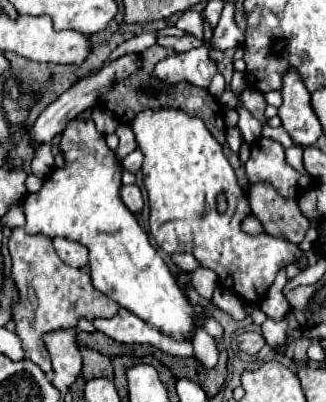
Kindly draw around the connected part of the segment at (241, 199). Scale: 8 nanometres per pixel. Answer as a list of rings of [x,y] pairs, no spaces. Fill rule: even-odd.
[[[146,109],[140,115],[136,115],[132,131],[136,135],[138,149],[144,153],[142,177],[144,177],[144,187],[148,191],[150,233],[156,239],[158,247],[166,253],[192,253],[202,267],[208,267],[216,273],[218,285],[222,289],[234,293],[246,305],[262,305],[270,285],[276,279],[276,273],[282,267],[294,263],[302,255],[302,249],[284,239],[276,239],[268,233],[252,237],[240,231],[240,219],[244,219],[244,215],[248,215],[250,211],[248,193],[238,185],[234,169],[224,157],[220,143],[216,143],[216,139],[204,127],[202,119],[190,117],[188,113],[178,109],[160,109],[160,111]],[[218,193],[224,193],[226,197],[228,203],[226,213],[218,213],[216,209]]]

